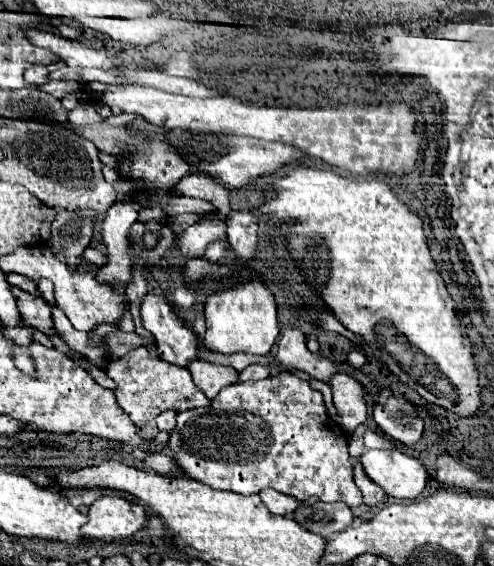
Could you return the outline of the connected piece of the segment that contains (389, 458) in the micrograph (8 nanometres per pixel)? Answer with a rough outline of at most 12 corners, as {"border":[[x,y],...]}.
{"border":[[367,450],[367,476],[397,500],[415,500],[429,480],[403,452]]}

